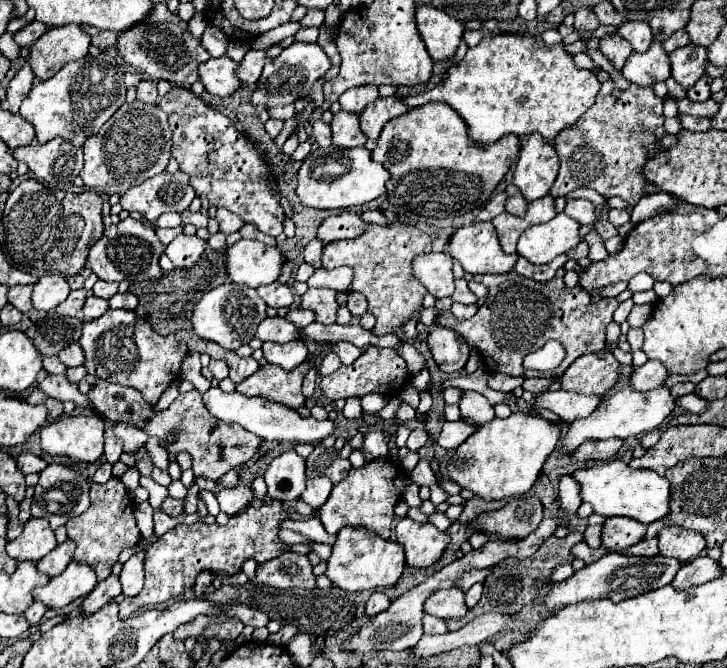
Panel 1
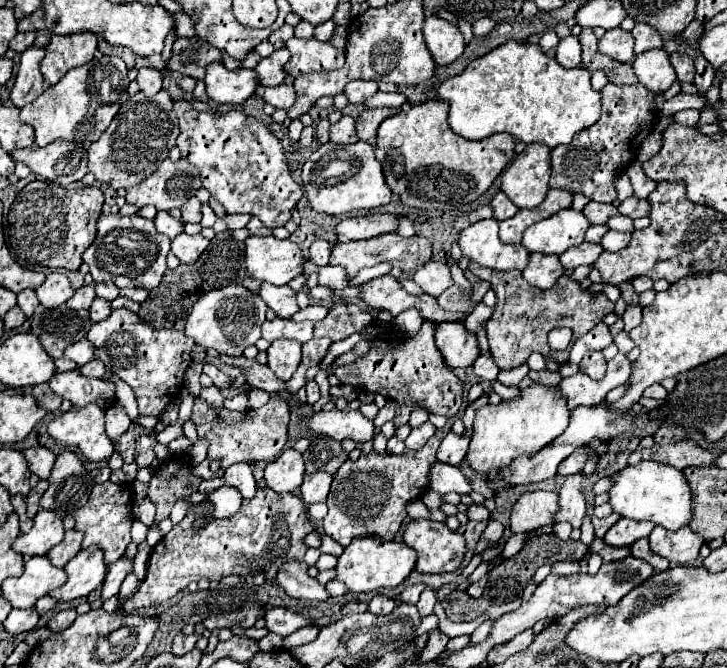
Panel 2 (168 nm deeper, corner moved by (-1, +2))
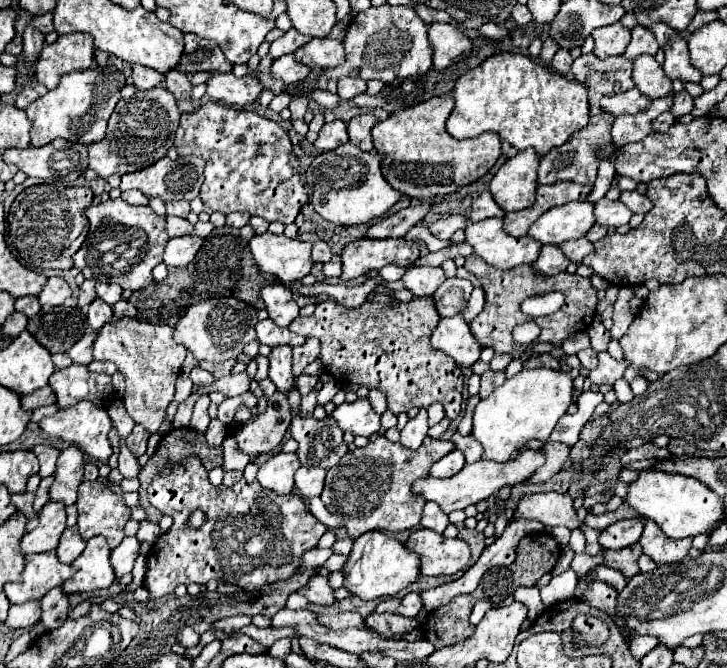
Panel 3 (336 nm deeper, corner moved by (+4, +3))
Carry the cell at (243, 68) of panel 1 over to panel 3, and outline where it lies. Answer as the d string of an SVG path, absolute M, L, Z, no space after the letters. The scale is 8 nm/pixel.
M292 54L274 58L274 60L272 60L272 66L270 66L270 74L272 74L274 78L284 80L286 84L294 84L294 82L298 82L298 80L304 80L306 72L310 72L310 68L306 68L306 66L300 64L300 62L296 62Z

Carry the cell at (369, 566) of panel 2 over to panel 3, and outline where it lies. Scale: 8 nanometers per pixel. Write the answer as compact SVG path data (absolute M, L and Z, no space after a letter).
M366 532L354 540L352 552L342 568L344 588L362 600L376 600L380 596L394 596L418 578L418 556L402 542L384 532Z

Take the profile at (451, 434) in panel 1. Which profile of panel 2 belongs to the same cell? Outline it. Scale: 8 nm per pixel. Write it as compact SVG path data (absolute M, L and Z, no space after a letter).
M447 433L447 437L441 441L441 447L437 451L437 459L441 463L461 467L463 459L467 455L467 447L469 447L469 437L467 435Z

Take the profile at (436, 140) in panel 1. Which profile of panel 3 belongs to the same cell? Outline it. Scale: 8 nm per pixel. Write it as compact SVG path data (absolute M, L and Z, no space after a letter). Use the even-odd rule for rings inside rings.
M438 96L416 106L404 108L402 112L390 114L386 120L372 128L372 140L378 154L382 154L382 176L408 198L438 200L452 194L482 176L500 158L500 136L480 134L472 140L456 140L446 132L446 118L454 108L452 96ZM442 138L442 142L440 142ZM438 144L438 146L436 146Z

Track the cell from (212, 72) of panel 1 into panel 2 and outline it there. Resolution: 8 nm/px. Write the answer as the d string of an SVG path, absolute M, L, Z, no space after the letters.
M211 63L207 67L205 85L209 99L213 99L215 103L241 105L255 93L259 81L255 81L253 69L229 71L221 63Z

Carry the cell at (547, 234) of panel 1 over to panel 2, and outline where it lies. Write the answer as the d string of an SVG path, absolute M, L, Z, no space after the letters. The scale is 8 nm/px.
M565 209L555 213L551 219L543 219L531 225L523 235L523 245L531 253L541 251L561 255L569 247L583 243L589 225L591 223L581 211Z

